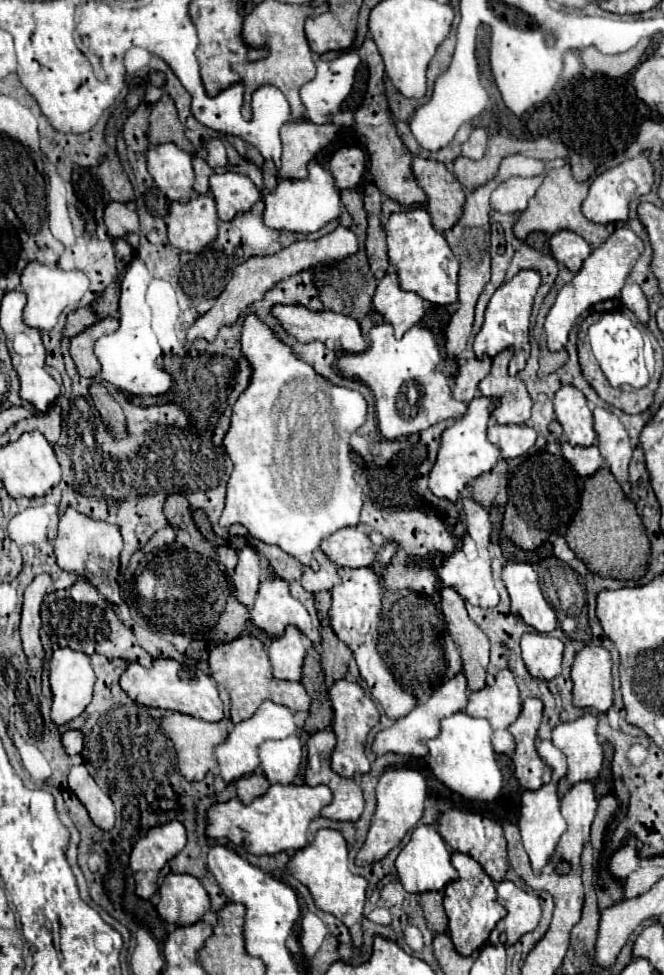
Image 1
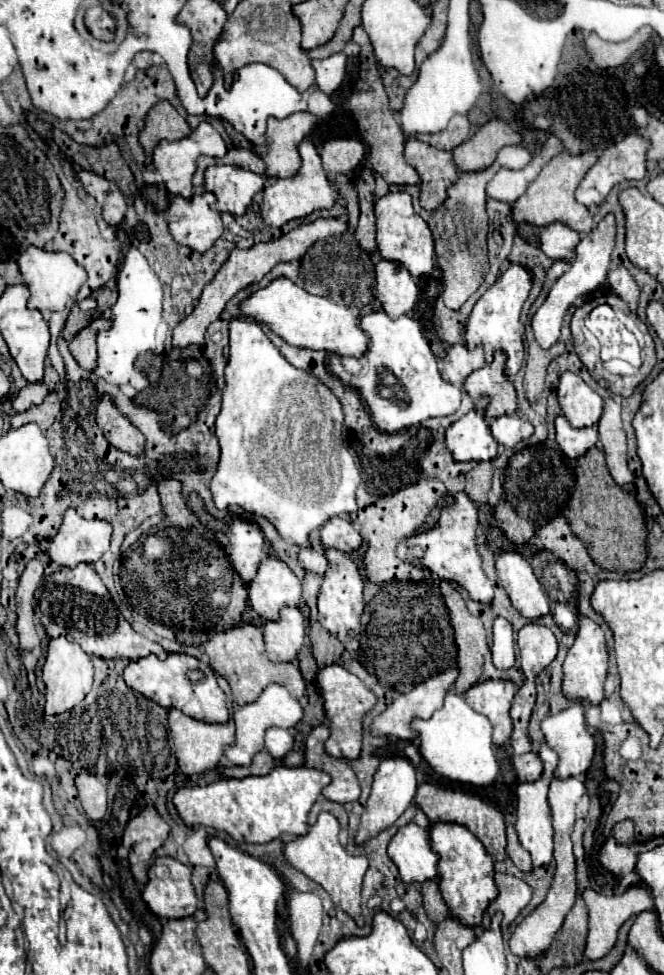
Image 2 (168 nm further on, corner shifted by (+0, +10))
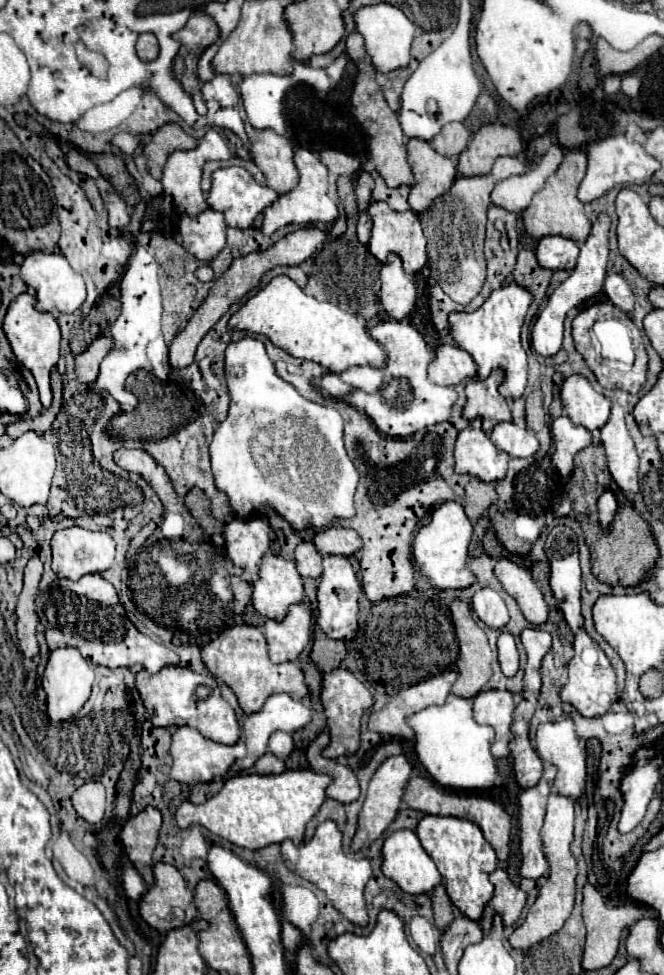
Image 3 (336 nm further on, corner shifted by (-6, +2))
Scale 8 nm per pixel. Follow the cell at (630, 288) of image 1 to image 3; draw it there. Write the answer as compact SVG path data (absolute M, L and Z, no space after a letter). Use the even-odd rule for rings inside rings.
M607 275L605 293L607 293L609 301L615 307L619 307L623 313L631 313L633 311L635 297L633 297L633 291L631 291L629 283L621 275Z

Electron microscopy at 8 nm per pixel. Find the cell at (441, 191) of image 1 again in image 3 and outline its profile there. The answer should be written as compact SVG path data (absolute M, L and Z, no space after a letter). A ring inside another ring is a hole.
M409 139L407 155L415 175L415 183L409 191L409 207L415 213L425 213L429 205L453 185L457 167L449 157L439 155L429 141L423 139Z

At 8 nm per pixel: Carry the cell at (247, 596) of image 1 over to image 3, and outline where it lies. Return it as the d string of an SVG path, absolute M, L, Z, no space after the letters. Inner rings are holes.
M267 517L253 519L233 519L223 527L225 553L243 573L241 577L247 583L259 579L259 561L269 549L269 521Z

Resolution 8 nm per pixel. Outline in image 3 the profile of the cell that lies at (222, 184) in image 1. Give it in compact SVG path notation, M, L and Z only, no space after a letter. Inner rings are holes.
M225 167L225 169L217 169L213 173L213 185L207 197L207 203L211 209L221 211L225 215L225 223L229 227L239 227L239 229L247 229L253 219L265 209L269 207L279 195L269 189L269 187L261 187L243 167Z

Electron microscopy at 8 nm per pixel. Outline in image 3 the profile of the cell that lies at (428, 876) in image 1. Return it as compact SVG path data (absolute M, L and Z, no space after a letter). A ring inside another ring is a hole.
M399 829L399 831L391 833L383 841L381 853L383 853L383 865L381 865L383 875L389 877L391 881L395 881L405 893L411 893L411 895L429 893L435 885L441 883L441 875L437 871L437 865L427 855L427 851L421 847L415 831L411 831L411 829Z

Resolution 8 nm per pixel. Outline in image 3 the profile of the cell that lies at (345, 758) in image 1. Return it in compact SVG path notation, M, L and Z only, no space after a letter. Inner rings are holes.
M333 669L331 673L323 675L323 689L321 689L321 703L327 717L327 727L331 735L331 743L323 749L323 757L337 759L341 755L353 755L359 749L359 725L361 715L365 709L373 705L373 697L367 687L349 671L349 669Z

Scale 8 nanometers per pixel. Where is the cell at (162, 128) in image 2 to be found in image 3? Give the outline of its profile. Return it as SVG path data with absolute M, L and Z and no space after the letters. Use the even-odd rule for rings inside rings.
M177 123L163 125L157 133L153 133L151 143L147 143L143 149L149 173L159 181L163 173L163 165L173 151L187 151L195 147L197 147L197 139L187 135Z

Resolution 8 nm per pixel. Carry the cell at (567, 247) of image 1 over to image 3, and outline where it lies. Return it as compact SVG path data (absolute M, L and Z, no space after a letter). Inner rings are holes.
M549 235L543 237L535 249L537 263L543 269L573 269L575 261L579 255L579 247L575 241L559 237L559 235Z

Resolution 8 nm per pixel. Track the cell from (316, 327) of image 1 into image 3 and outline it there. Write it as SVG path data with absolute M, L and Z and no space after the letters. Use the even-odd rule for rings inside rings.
M287 275L273 277L237 313L231 315L227 325L229 329L265 335L275 347L281 347L291 357L315 361L331 373L343 373L349 367L363 365L381 369L387 357L385 349L369 335L365 323L359 321L357 315L347 313L333 303L317 301Z

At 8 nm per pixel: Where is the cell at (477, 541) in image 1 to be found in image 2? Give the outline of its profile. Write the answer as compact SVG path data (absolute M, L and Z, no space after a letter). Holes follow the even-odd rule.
M457 493L455 503L441 511L439 525L435 529L409 537L407 545L409 547L419 545L423 549L421 565L427 567L431 573L439 575L441 579L463 585L469 591L469 597L473 601L489 603L493 599L493 583L485 575L483 565L481 565L481 555L477 551L477 535L475 535L477 525L479 525L477 505L471 501L471 497L467 493Z

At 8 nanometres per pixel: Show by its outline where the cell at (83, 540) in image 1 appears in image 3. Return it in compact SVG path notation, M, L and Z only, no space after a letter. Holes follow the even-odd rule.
M69 527L61 529L51 539L53 549L53 565L51 569L57 573L57 577L67 577L71 581L81 579L87 573L101 573L111 567L115 557L115 541L107 533L87 531L83 527Z

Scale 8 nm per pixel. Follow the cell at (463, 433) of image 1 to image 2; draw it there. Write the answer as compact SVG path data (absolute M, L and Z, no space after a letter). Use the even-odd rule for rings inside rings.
M477 403L477 407L449 425L445 433L447 449L455 461L491 461L497 457L497 441L485 423L485 403Z

